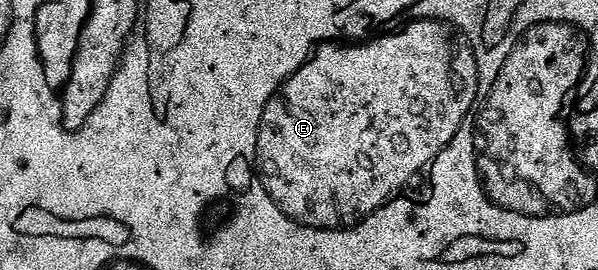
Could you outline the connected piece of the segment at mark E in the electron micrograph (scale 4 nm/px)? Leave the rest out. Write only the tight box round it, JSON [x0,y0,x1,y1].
[255,22,482,230]

